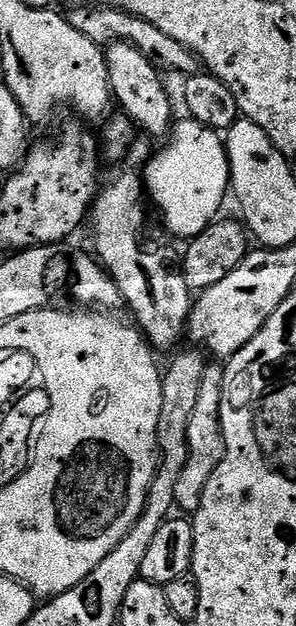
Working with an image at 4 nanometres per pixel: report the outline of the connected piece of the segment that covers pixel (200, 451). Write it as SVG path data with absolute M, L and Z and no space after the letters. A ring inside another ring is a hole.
M217 363L208 364L204 371L195 414L192 415L191 427L188 431L188 463L183 469L178 486L175 487L176 508L187 511L186 514L189 515L197 511L207 480L225 457L225 440L222 437L221 425L222 385L225 371L220 364L217 364L218 366L213 364Z

